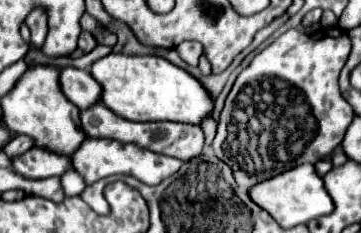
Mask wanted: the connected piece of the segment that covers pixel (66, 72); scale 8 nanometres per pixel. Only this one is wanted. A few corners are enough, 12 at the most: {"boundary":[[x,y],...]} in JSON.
{"boundary":[[60,70],[64,96],[80,110],[100,102],[102,88],[86,70]]}

